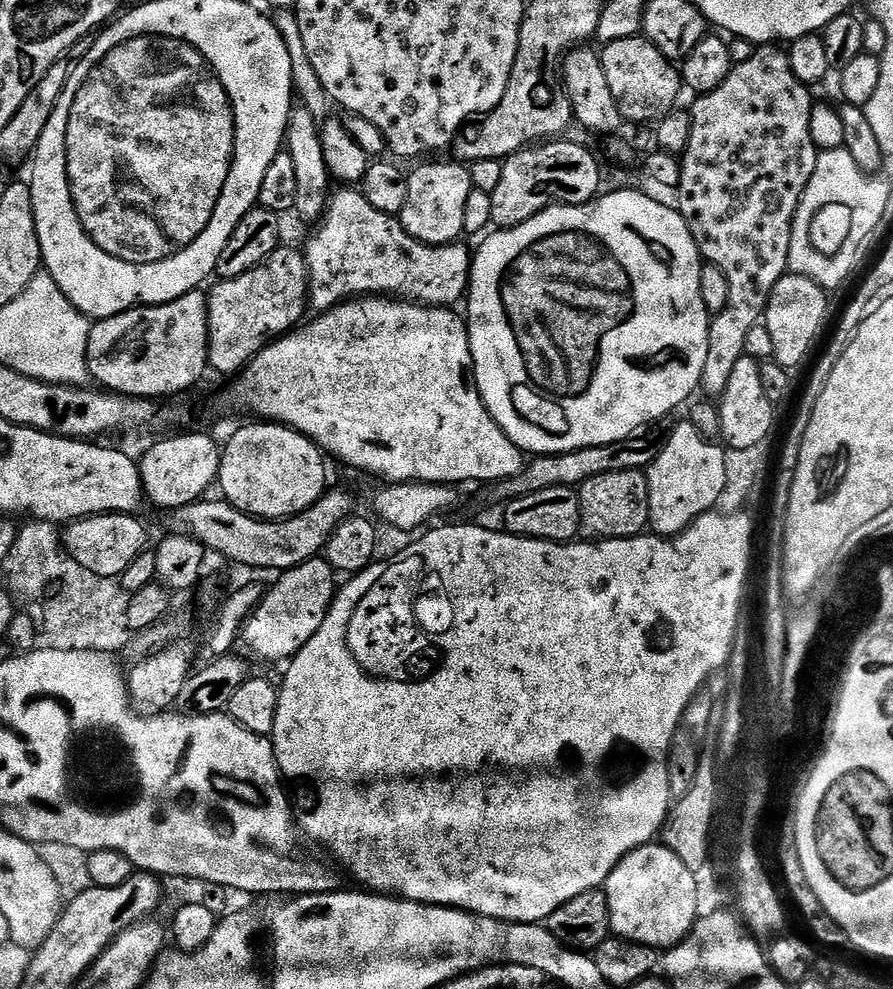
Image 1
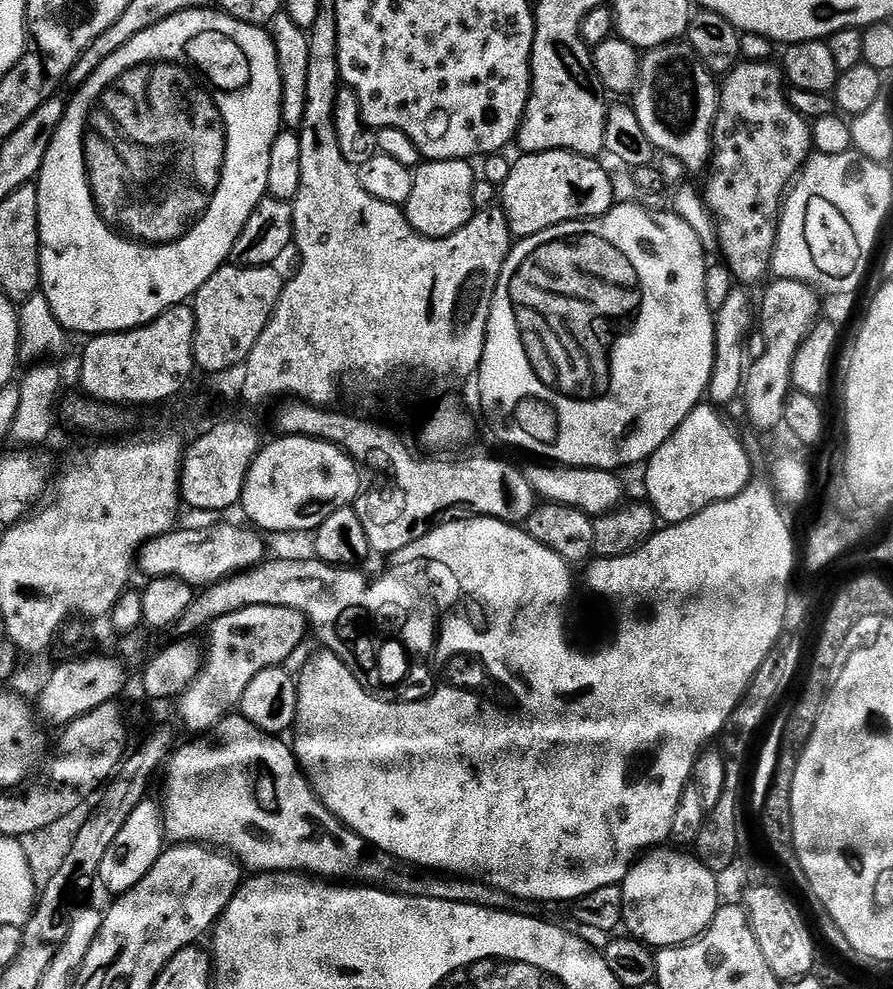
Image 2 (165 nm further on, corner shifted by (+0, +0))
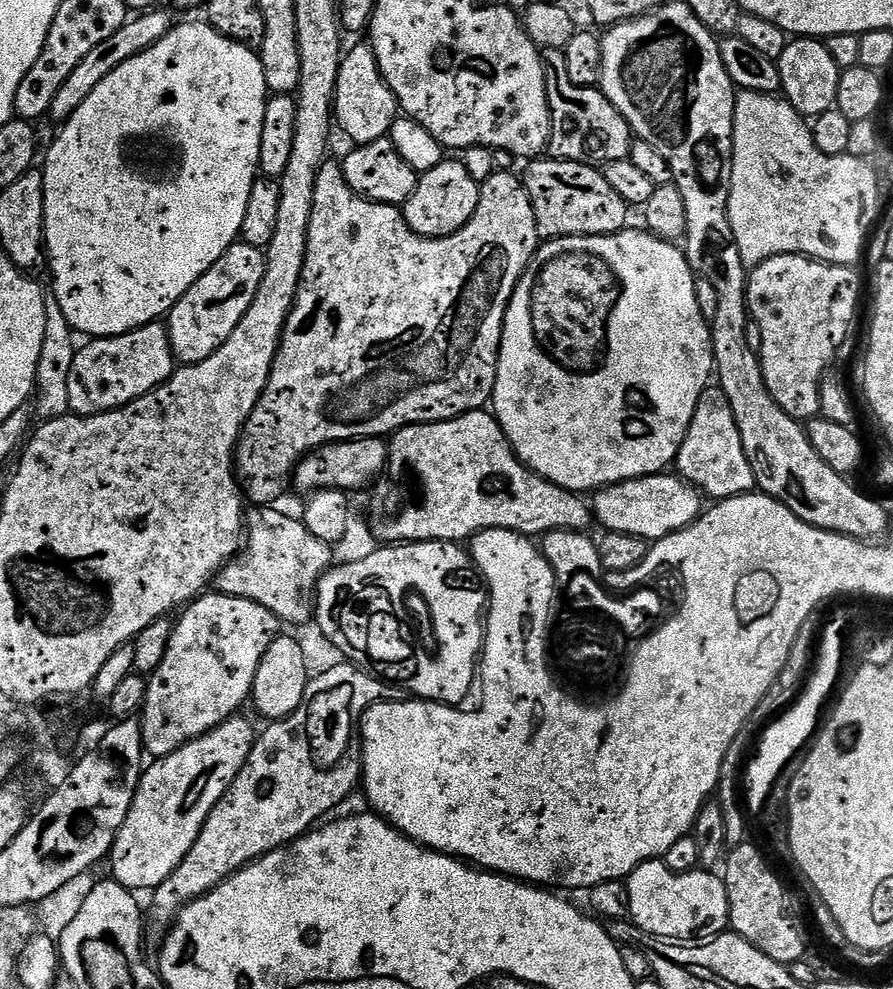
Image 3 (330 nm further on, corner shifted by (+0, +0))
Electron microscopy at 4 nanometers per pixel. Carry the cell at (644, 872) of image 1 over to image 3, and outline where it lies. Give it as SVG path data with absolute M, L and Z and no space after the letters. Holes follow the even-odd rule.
M663 859L639 864L627 877L630 906L628 916L641 933L664 942L707 942L729 927L728 891L712 870L671 872Z

